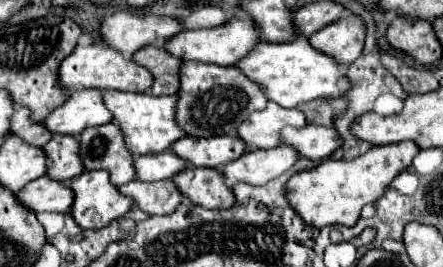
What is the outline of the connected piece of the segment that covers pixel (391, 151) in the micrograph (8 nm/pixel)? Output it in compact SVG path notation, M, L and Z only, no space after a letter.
M395 143L387 147L371 147L365 155L359 155L351 161L333 161L325 159L317 167L309 171L295 173L285 187L285 199L295 209L295 213L311 227L327 227L327 225L345 225L351 227L357 223L363 205L375 203L389 183L411 165L417 155L417 147L413 143Z

